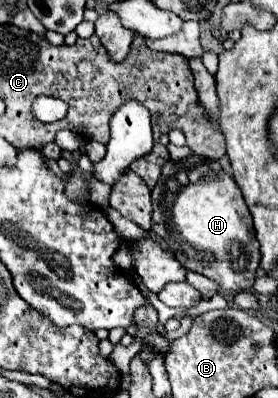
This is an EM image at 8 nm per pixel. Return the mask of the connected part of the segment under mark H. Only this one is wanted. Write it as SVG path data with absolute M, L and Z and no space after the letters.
M191 154L179 162L167 162L163 166L161 178L151 190L153 200L153 234L165 240L165 246L173 256L191 272L199 272L221 286L221 294L251 290L259 266L259 242L253 232L251 212L233 180L233 176L221 166L219 160Z

